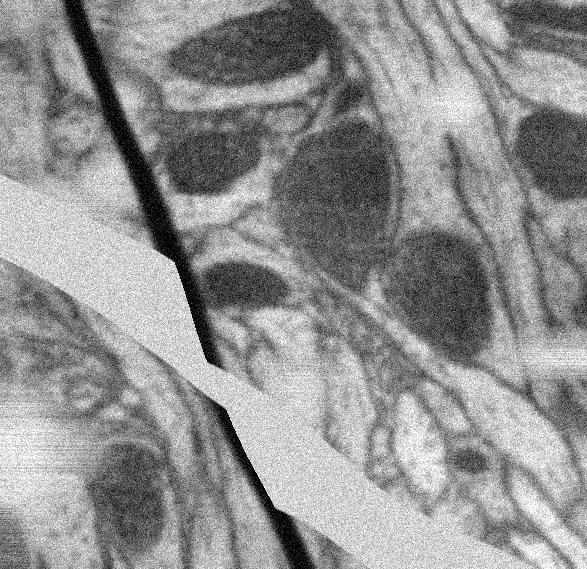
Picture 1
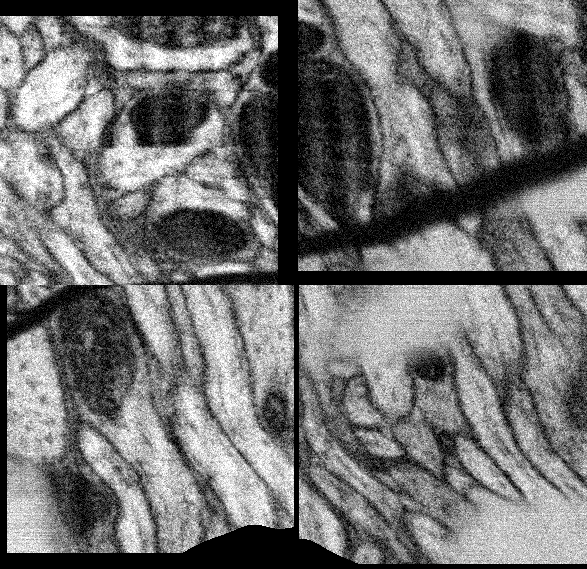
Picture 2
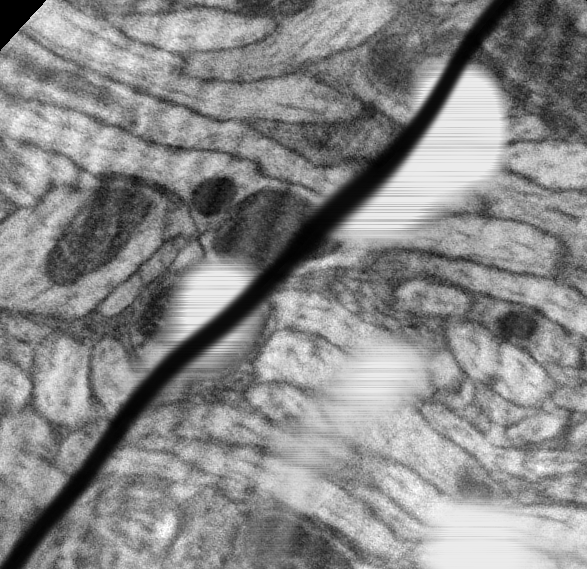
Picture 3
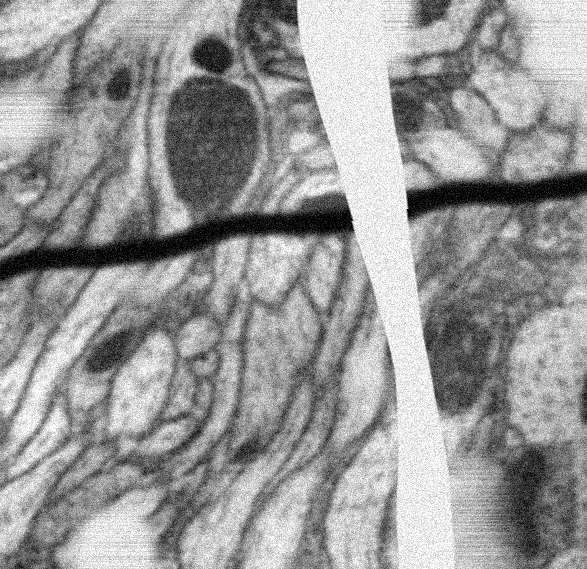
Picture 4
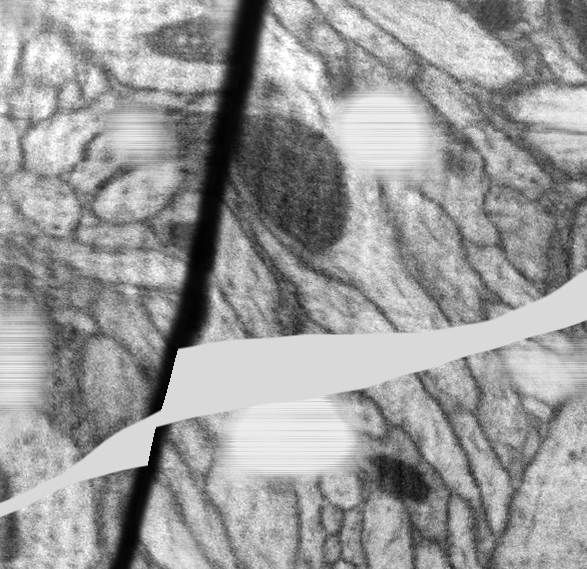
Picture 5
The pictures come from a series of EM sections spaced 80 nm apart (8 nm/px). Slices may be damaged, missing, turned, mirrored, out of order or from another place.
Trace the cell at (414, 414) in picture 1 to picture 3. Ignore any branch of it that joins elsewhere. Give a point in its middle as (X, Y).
(514, 372)

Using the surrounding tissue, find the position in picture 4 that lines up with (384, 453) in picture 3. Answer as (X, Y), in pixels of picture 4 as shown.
(294, 340)

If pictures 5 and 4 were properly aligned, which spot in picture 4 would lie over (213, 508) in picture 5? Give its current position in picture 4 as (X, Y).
(321, 366)

